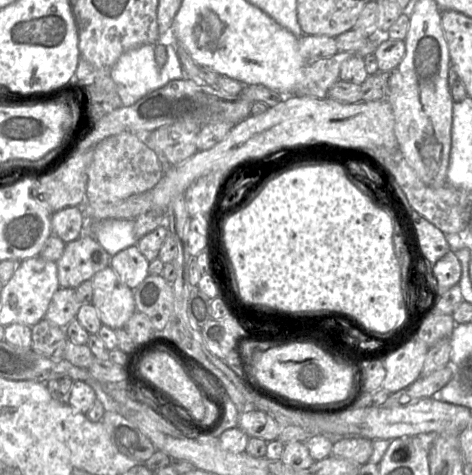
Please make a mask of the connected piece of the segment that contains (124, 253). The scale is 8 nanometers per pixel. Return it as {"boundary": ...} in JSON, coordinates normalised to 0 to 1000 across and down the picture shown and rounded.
{"boundary":[[[290,516],[271,520],[235,539],[233,560],[256,592],[284,611],[316,581],[318,552],[297,531]]]}

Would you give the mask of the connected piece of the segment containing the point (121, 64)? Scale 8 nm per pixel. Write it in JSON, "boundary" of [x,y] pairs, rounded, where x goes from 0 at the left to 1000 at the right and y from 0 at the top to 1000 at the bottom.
{"boundary":[[[362,59],[362,88],[356,93],[356,126],[339,141],[328,124],[328,95],[311,93],[265,109],[233,145],[233,160],[248,179],[248,198],[256,206],[263,225],[273,225],[305,202],[350,181],[367,168],[392,166],[394,156],[383,137],[371,101],[371,78]]]}

